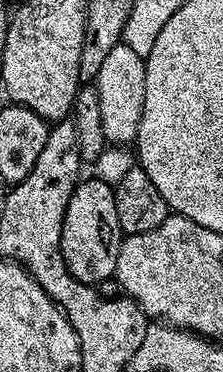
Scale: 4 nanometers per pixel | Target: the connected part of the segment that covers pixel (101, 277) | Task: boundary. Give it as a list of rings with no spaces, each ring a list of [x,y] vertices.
[[[93,177],[83,178],[68,201],[64,229],[60,233],[60,249],[72,277],[91,285],[113,279],[123,238],[120,221],[116,221],[113,186]]]

